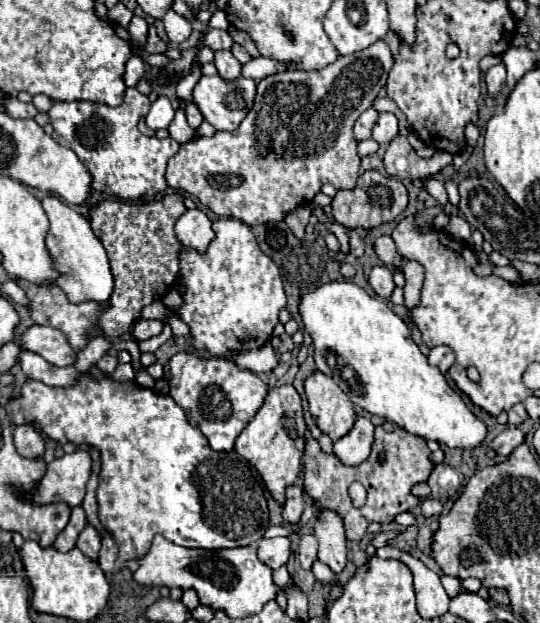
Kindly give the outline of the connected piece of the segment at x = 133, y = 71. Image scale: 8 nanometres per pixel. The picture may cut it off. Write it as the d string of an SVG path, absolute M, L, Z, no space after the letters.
M131 55L131 59L127 61L127 69L125 69L125 85L127 87L135 87L139 83L139 79L145 73L145 63L141 57Z

